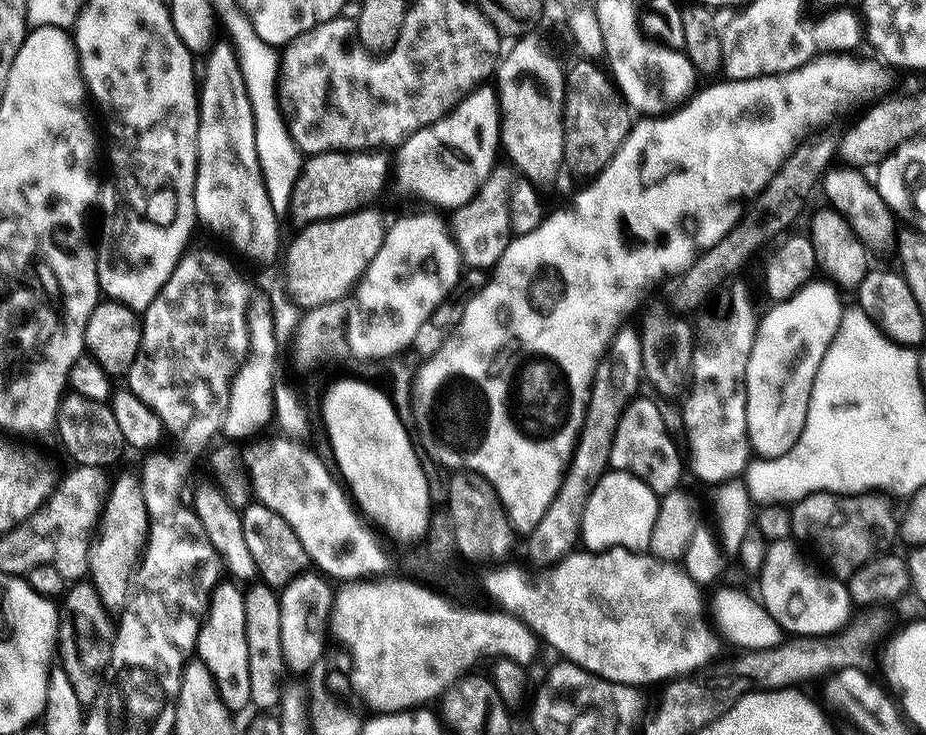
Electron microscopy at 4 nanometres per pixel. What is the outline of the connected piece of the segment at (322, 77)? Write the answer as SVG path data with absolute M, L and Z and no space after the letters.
M341 14L283 45L279 57L279 108L301 153L362 152L360 146L360 52L368 48L356 33L356 21Z

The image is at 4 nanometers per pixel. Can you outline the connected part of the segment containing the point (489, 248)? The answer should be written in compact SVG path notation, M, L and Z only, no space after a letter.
M497 163L489 174L488 181L478 190L476 197L451 213L450 236L460 247L460 259L468 268L491 269L506 250L512 226L508 209L510 193L514 188L512 176L514 177L513 169L507 163Z

